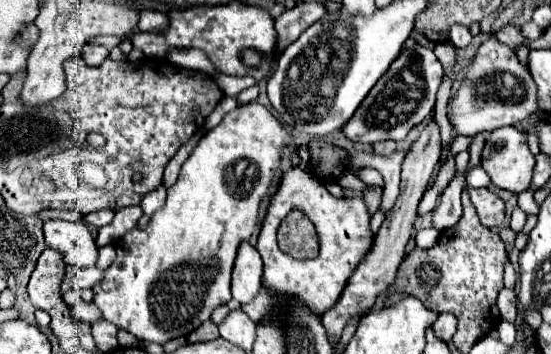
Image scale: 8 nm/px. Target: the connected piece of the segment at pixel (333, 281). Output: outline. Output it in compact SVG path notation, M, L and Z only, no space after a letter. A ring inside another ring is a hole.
M301 167L289 169L287 173L283 173L277 193L271 197L271 203L269 203L269 209L263 219L259 239L257 239L257 251L263 257L263 287L279 297L297 297L311 309L311 313L323 315L327 309L331 309L337 303L353 269L373 245L369 219L371 215L361 197L335 199L325 189L325 185L319 183L311 173L303 171ZM293 209L305 213L305 217L311 219L311 223L317 229L319 255L311 261L299 261L279 251L275 233L277 233L279 223Z

